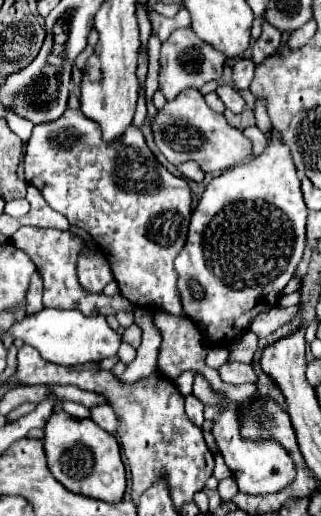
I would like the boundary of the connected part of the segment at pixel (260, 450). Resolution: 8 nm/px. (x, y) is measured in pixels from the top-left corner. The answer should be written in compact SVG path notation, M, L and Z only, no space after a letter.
M231 404L217 420L213 426L213 436L215 442L227 462L227 466L233 472L233 478L239 484L241 492L247 494L269 494L285 488L287 484L293 482L295 478L295 464L289 458L287 450L275 442L275 440L259 440L259 442L247 442L239 436L239 412L235 410L237 404Z

